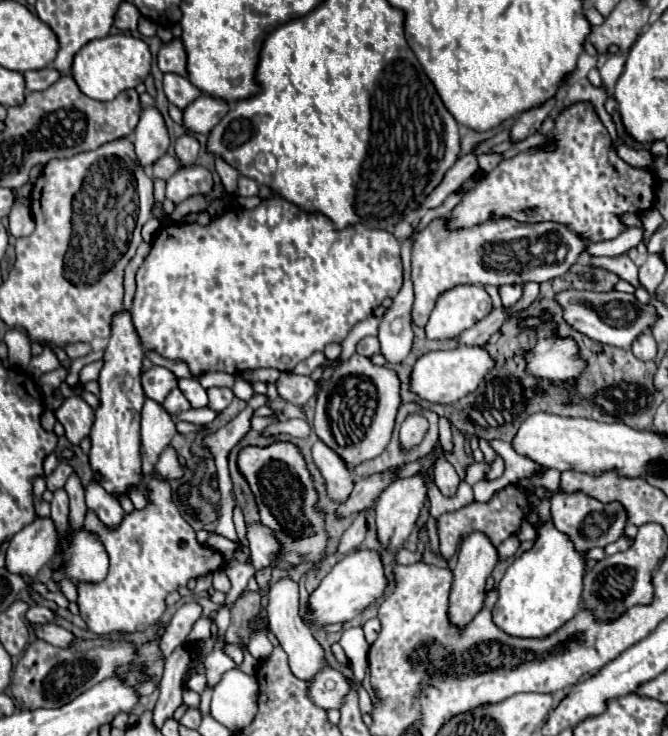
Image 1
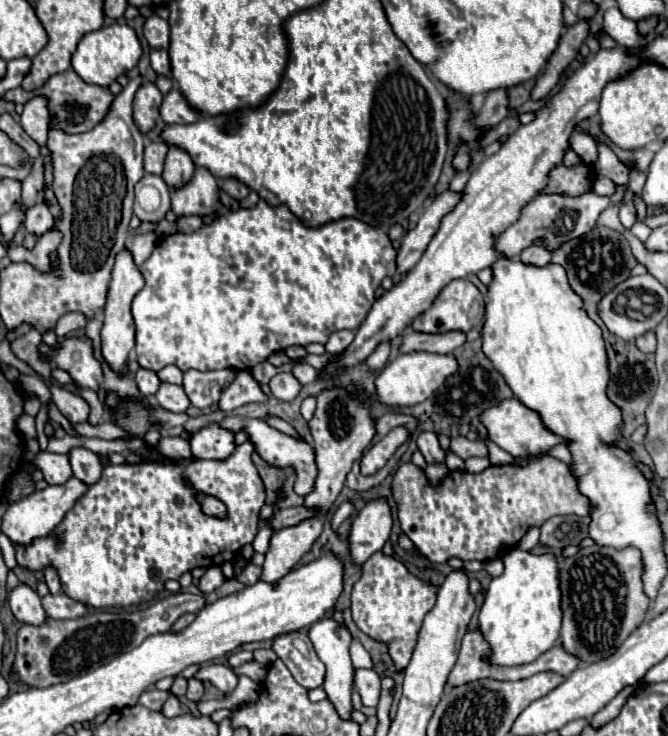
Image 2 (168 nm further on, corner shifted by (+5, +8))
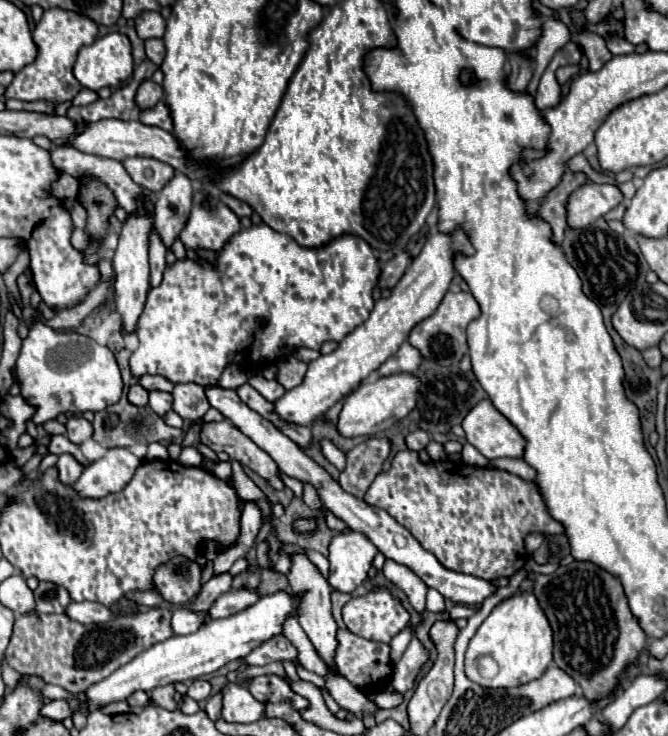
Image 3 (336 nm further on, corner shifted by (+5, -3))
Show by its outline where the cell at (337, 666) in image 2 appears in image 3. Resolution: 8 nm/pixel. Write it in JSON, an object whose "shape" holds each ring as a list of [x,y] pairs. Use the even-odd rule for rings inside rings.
{"shape":[[[295,556],[293,558],[293,566],[291,566],[291,572],[289,572],[287,578],[289,578],[289,584],[291,584],[293,592],[303,594],[301,596],[301,612],[297,612],[301,628],[309,636],[315,652],[327,664],[329,674],[341,674],[337,664],[335,664],[335,652],[337,652],[339,640],[337,640],[337,622],[331,614],[331,588],[327,584],[327,580],[317,572],[317,568],[309,562],[307,556]]]}

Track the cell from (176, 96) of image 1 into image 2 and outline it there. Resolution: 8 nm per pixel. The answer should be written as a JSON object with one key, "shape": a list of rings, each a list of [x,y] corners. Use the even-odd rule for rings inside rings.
{"shape":[[[151,49],[151,65],[159,75],[169,75],[171,65],[169,65],[169,55],[165,49]]]}

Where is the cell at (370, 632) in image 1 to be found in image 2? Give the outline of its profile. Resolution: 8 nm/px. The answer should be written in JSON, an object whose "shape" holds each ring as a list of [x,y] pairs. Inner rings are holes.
{"shape":[[[353,639],[353,643],[351,643],[351,659],[353,659],[355,669],[361,669],[361,667],[373,669],[371,655],[369,655],[369,653],[363,649],[363,645],[359,643],[359,639]]]}

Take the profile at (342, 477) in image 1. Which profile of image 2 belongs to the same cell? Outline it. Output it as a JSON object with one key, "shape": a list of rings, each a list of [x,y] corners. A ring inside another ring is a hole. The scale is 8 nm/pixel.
{"shape":[[[225,417],[221,423],[219,423],[223,429],[231,431],[231,433],[239,433],[239,431],[245,431],[247,433],[247,439],[253,443],[255,447],[255,453],[267,461],[269,465],[273,467],[293,467],[295,473],[297,473],[297,481],[295,481],[295,493],[299,495],[307,495],[313,485],[315,485],[315,477],[317,477],[317,467],[315,467],[315,453],[311,449],[311,445],[307,441],[299,441],[299,439],[293,439],[289,435],[283,435],[279,433],[277,429],[269,427],[265,421],[261,419],[245,419],[245,417]]]}

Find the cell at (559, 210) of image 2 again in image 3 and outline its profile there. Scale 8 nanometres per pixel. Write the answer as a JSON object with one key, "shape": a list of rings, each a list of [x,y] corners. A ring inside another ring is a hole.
{"shape":[[[585,184],[571,192],[565,218],[571,230],[583,230],[597,218],[605,216],[611,208],[623,202],[621,192],[611,184]]]}

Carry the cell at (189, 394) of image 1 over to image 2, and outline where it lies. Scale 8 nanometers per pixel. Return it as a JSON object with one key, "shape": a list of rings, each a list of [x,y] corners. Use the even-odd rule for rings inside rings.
{"shape":[[[167,365],[167,367],[163,367],[161,371],[157,371],[157,377],[159,377],[161,381],[175,383],[175,385],[181,385],[181,381],[183,381],[183,373],[181,373],[175,365]]]}

